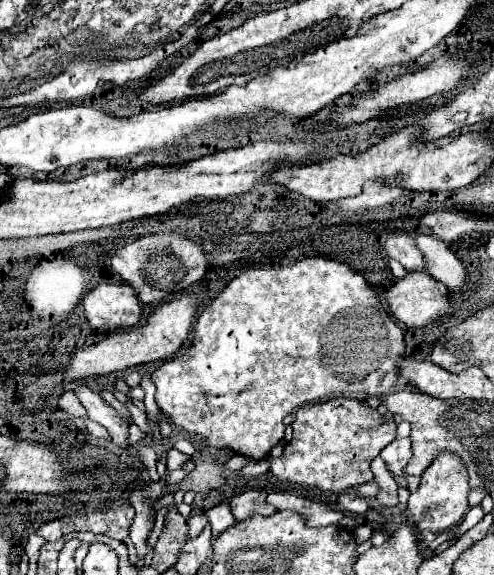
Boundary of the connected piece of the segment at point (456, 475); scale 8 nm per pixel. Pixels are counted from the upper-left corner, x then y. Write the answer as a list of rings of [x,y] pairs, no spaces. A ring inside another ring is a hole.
[[[439,451],[439,455],[433,459],[433,463],[427,467],[427,471],[421,475],[419,489],[409,497],[407,509],[411,513],[411,521],[421,531],[427,529],[433,533],[441,533],[441,531],[455,527],[469,511],[469,503],[467,503],[469,491],[471,491],[471,487],[469,487],[467,465],[453,451]],[[425,511],[431,511],[431,513],[425,515]]]

